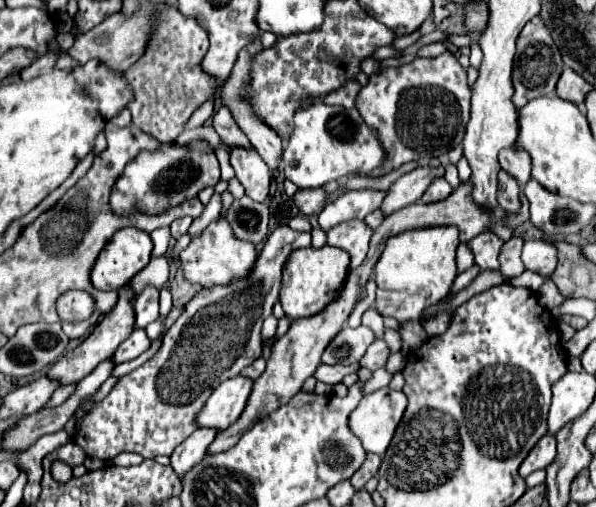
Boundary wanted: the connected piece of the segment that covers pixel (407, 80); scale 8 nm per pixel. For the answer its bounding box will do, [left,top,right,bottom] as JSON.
[355,51,469,179]

